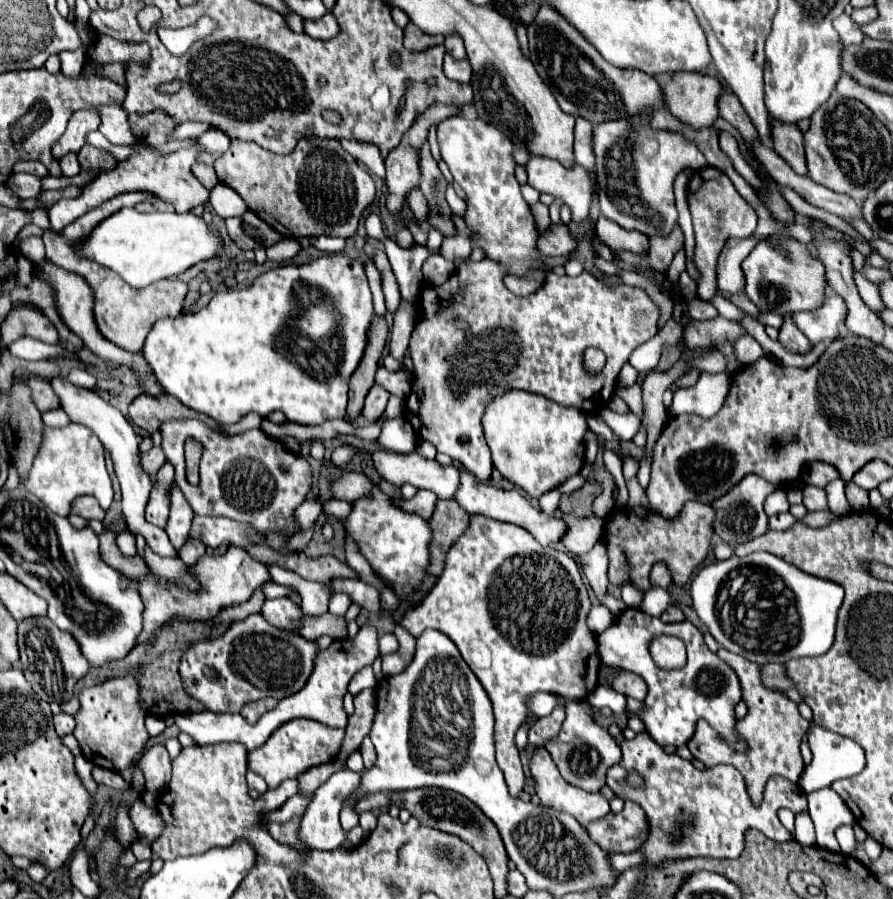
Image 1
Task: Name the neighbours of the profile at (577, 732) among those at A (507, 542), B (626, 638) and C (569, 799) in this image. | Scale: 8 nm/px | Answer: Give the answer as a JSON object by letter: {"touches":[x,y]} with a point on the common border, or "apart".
{"A":{"touches":[576,698]},"B":"apart","C":{"touches":[563,777]}}

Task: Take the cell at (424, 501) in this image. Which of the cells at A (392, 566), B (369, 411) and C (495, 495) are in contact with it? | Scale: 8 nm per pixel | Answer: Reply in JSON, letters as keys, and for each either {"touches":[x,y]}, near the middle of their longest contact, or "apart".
{"A":{"touches":[408,511]},"B":"apart","C":"apart"}

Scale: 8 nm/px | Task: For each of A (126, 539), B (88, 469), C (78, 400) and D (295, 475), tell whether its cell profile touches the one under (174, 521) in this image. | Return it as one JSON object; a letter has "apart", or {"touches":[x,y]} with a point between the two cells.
{"A":"apart","B":"apart","C":{"touches":[171,541]},"D":{"touches":[186,498]}}

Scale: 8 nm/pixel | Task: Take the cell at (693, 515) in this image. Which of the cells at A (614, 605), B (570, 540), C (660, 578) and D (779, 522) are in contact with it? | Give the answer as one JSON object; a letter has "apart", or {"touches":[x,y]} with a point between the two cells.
{"A":{"touches":[608,560]},"B":{"touches":[604,528]},"C":{"touches":[666,567]},"D":"apart"}

